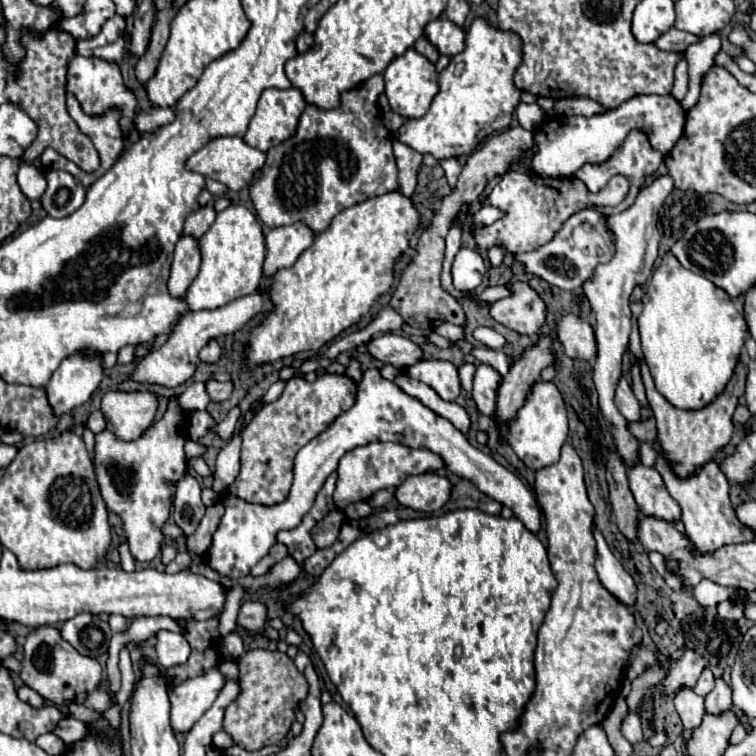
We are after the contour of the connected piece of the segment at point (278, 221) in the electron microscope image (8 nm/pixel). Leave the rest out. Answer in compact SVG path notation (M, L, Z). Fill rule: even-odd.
M376 74L368 78L362 86L342 92L340 104L332 110L322 110L314 104L308 104L300 116L294 136L290 136L278 146L272 146L266 152L268 160L260 170L260 178L250 184L250 200L256 208L256 214L268 228L302 222L308 224L312 232L320 234L330 226L332 218L340 210L368 200L370 194L366 192L366 186L376 182L376 196L398 188L398 180L396 180L398 168L392 154L392 140L388 138L390 132L384 128L378 112L378 96L382 92L384 92L384 78L382 74Z

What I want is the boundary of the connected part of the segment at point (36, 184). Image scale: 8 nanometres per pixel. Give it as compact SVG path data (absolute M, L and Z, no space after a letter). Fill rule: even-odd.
M20 164L18 186L28 200L40 200L40 196L44 194L44 188L46 188L46 178L36 166Z

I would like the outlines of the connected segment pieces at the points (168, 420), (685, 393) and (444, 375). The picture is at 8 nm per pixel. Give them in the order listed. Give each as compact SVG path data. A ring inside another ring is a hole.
M178 398L168 400L164 416L154 422L140 438L132 442L116 440L116 434L102 430L96 434L94 444L94 472L100 486L100 494L106 502L106 508L120 516L124 536L130 544L130 552L140 562L150 562L162 548L166 536L162 532L170 508L176 482L186 472L186 454L184 454L184 426L186 412L180 408Z
M668 252L664 254L662 264L656 268L650 286L646 288L646 294L642 298L642 304L644 310L638 316L642 352L658 392L678 408L696 410L710 404L732 378L736 362L740 358L740 350L744 346L748 326L744 320L742 300L728 296L722 288L716 288L716 284L712 284L708 278L682 268L680 262Z
M422 360L406 370L408 376L428 384L442 400L456 400L460 394L458 370L446 360Z

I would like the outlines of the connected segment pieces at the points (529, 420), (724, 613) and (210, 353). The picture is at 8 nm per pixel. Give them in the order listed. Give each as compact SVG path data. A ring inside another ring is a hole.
M552 382L534 384L532 392L526 398L526 404L518 410L514 424L508 426L506 440L518 458L532 470L540 470L552 466L560 458L560 448L568 436L568 414L562 400L562 394Z
M726 600L726 602L718 604L718 616L724 618L724 620L738 620L738 618L744 616L744 612L742 612L742 608L738 604Z
M216 340L208 342L208 344L200 350L200 360L202 360L202 362L212 364L212 362L216 362L218 358L220 358L220 346L218 346Z

